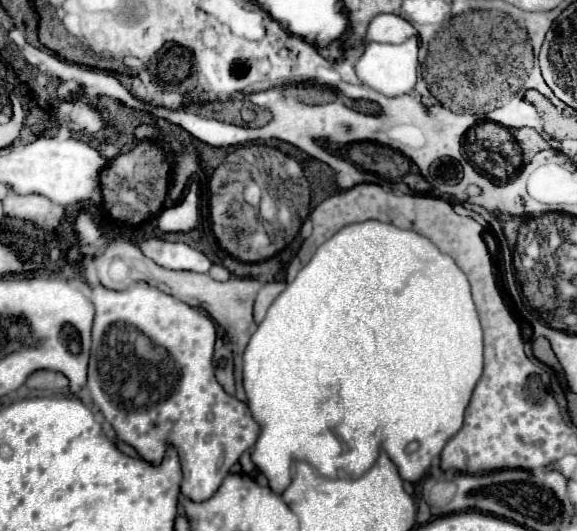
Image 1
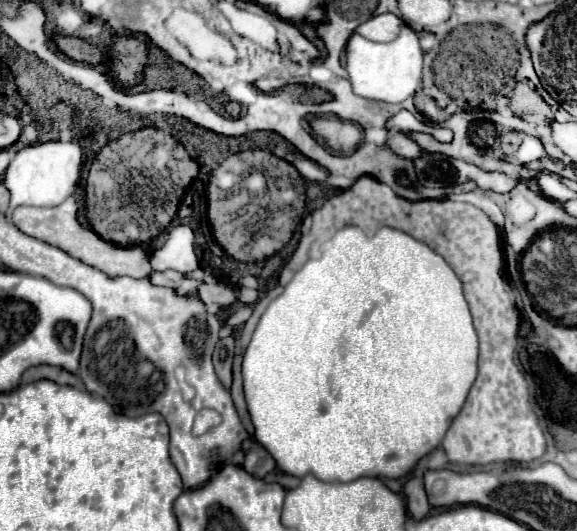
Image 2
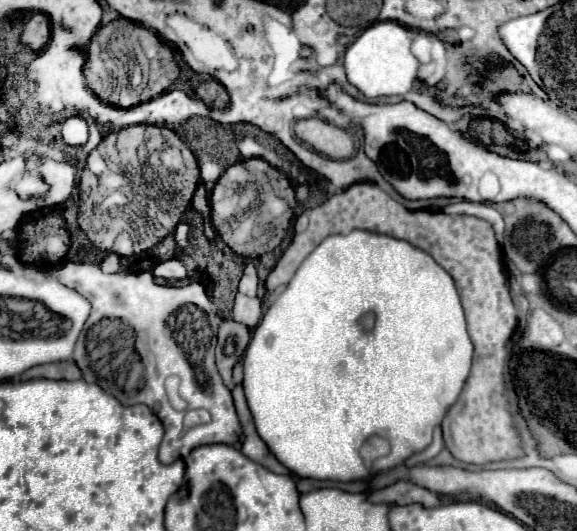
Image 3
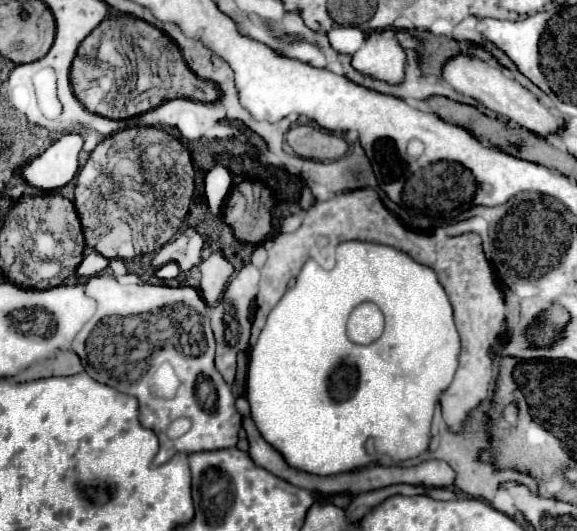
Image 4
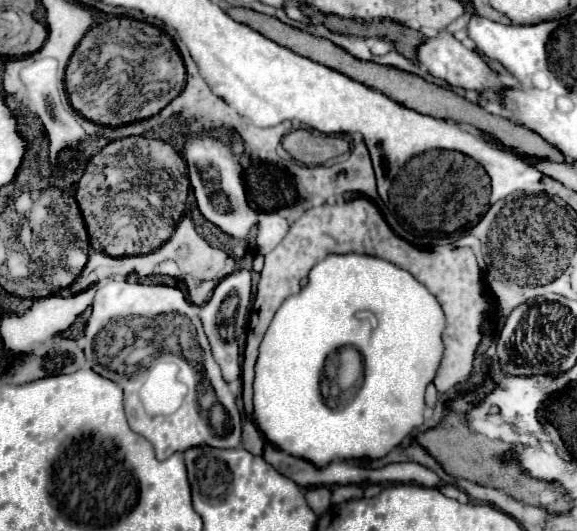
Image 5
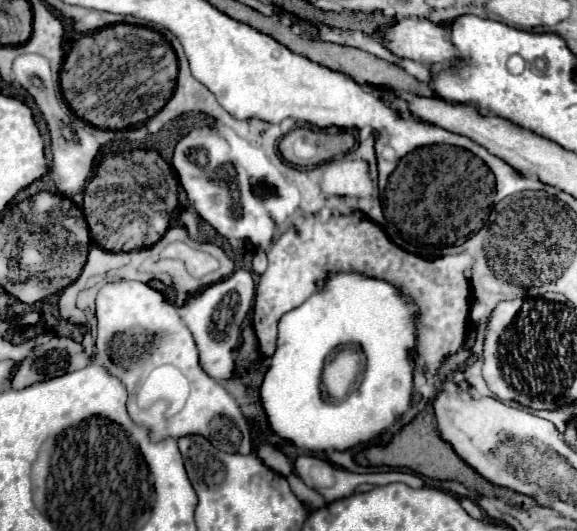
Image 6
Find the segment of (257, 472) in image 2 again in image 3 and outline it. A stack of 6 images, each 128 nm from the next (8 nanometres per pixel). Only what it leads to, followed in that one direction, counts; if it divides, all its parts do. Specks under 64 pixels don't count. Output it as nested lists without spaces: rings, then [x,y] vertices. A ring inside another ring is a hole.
[[[234,386],[232,388],[232,396],[234,396],[234,404],[236,404],[236,412],[238,412],[238,418],[240,418],[240,424],[242,424],[242,430],[244,430],[244,444],[242,444],[242,452],[244,456],[248,456],[250,460],[262,464],[264,468],[268,468],[270,472],[276,472],[276,474],[290,474],[288,468],[284,468],[276,456],[272,456],[272,452],[268,452],[268,446],[262,442],[262,438],[258,436],[256,428],[254,428],[254,422],[252,422],[252,416],[250,416],[250,410],[246,406],[246,398],[244,398],[244,390],[242,386]]]

